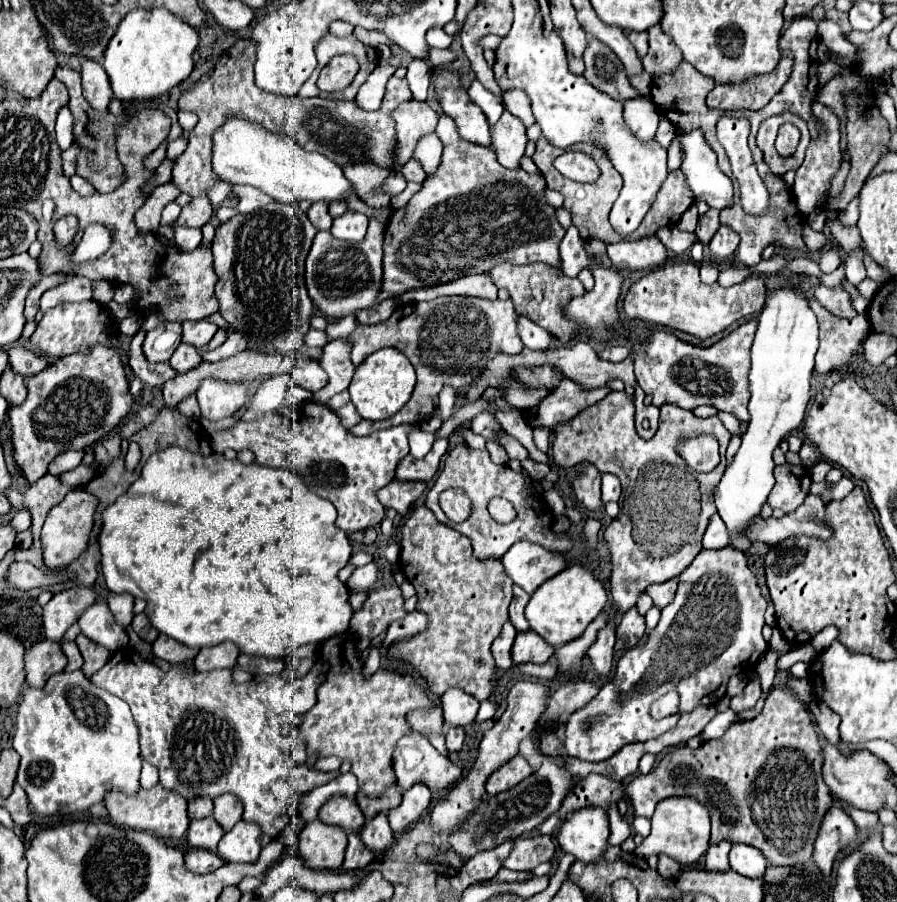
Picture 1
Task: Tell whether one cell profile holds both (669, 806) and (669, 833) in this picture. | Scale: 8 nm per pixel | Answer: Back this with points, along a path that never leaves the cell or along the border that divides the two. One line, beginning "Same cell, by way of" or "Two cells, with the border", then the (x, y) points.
Same cell, by way of (661, 820)

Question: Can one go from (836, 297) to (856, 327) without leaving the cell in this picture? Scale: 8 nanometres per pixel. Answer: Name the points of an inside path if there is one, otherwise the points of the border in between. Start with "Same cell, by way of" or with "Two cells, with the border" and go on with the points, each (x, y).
Two cells, with the border (814, 297), (815, 300), (819, 301), (819, 304), (823, 305), (823, 308), (826, 308), (837, 318), (851, 319), (857, 314)

